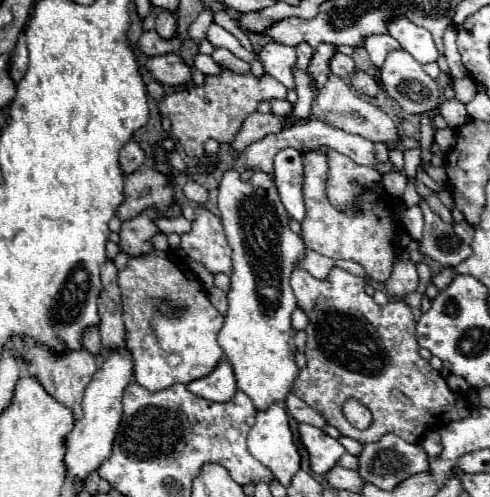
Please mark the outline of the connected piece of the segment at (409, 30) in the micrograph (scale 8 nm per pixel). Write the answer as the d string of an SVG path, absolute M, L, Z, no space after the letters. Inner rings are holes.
M407 18L393 20L389 24L389 36L393 36L401 44L401 48L407 50L419 64L431 64L439 58L439 50L433 42L433 36Z

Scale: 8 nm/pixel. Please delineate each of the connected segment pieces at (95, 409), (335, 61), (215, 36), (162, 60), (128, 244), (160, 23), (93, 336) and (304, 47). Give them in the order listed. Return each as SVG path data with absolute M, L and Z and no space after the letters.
M109 350L97 370L97 374L93 374L89 386L85 388L85 396L83 396L83 420L75 422L75 428L71 430L71 434L65 440L67 446L67 454L65 454L65 464L67 464L67 472L71 476L79 476L79 478L87 478L93 470L99 468L101 462L105 462L111 454L111 446L113 446L113 438L117 434L121 416L123 416L123 408L121 408L121 398L125 388L133 382L133 356L129 354L129 350Z
M337 52L333 58L331 58L331 72L345 78L345 76L353 76L355 74L355 62L351 56L345 56L341 52Z
M213 22L213 24L209 26L205 38L207 38L215 48L227 48L227 50L233 52L237 58L249 62L251 71L256 76L263 76L263 74L265 74L262 64L255 53L245 50L239 40L237 40L231 32L227 32L225 28L221 28L219 24Z
M177 54L153 56L145 62L145 68L163 86L181 86L191 82L191 66L187 66Z
M153 208L141 212L139 216L123 222L123 228L121 228L121 250L131 254L131 256L141 256L141 254L147 254L153 250L151 246L151 238L159 232L159 228L153 224L153 218L159 216L155 214Z
M161 12L157 16L155 30L157 30L157 34L161 34L161 38L167 38L167 40L175 38L175 28L177 28L177 24L175 24L175 16L171 12Z
M93 326L93 328L89 328L87 332L85 332L85 338L83 338L83 348L85 350L89 350L93 356L97 356L97 354L101 354L101 338L99 338L99 330Z
M299 44L297 46L297 68L307 72L309 62L311 62L311 56L313 56L313 48L309 44Z

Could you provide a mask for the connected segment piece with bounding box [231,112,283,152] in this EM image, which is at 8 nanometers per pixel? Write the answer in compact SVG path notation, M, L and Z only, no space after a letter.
M253 112L253 114L249 114L249 118L245 118L245 122L243 122L239 134L237 134L237 138L233 138L233 142L231 142L231 148L235 152L241 152L249 144L265 138L267 134L281 132L281 130L283 130L283 118L273 116L273 114Z

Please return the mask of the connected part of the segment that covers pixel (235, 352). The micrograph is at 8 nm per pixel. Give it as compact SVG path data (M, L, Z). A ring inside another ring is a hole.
M227 170L219 186L219 216L225 228L227 242L233 250L233 276L231 290L227 292L229 310L217 342L223 348L227 360L233 364L237 388L251 398L257 410L267 410L271 404L287 398L299 374L299 368L295 364L297 348L291 338L291 312L297 308L297 300L289 286L289 276L297 262L303 258L305 244L299 234L291 232L287 224L291 216L287 214L279 198L277 186L265 172L255 172L251 180L243 182L235 170Z

